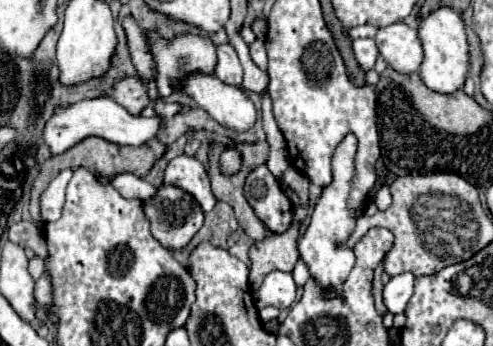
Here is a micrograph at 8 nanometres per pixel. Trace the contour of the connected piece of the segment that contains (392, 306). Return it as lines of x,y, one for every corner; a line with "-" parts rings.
400,273
384,285
384,305
390,313
396,315
404,311
408,299
414,293
414,281
416,277
412,273

